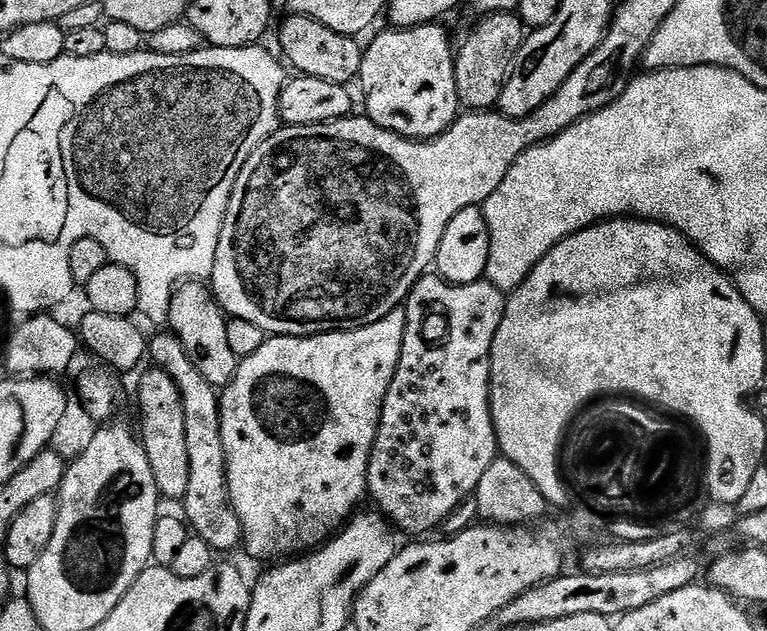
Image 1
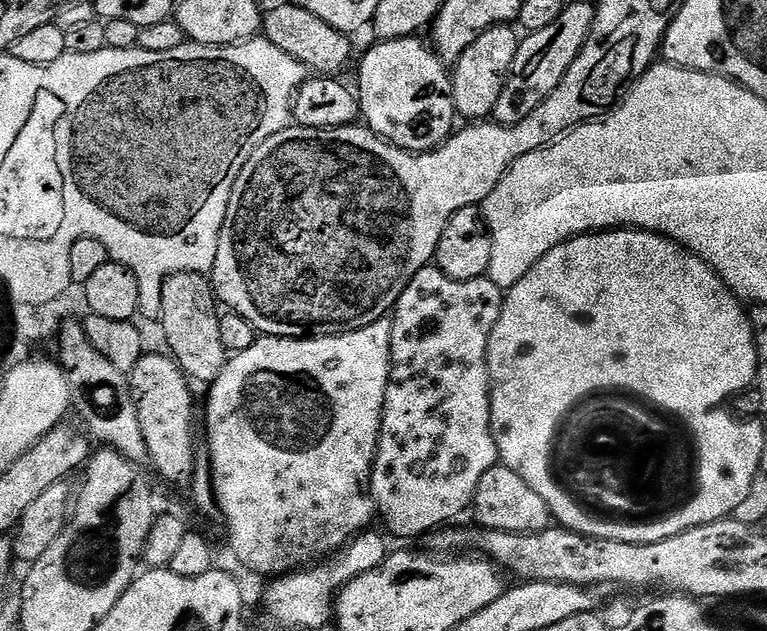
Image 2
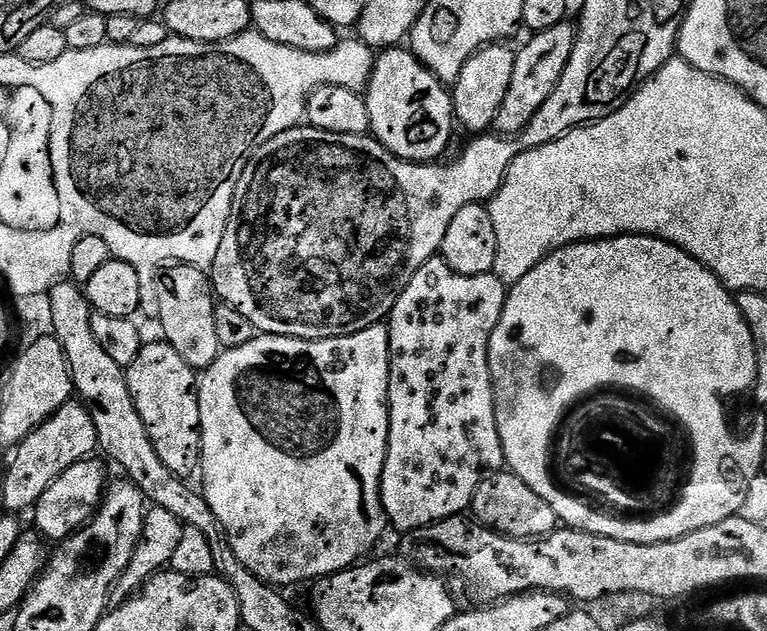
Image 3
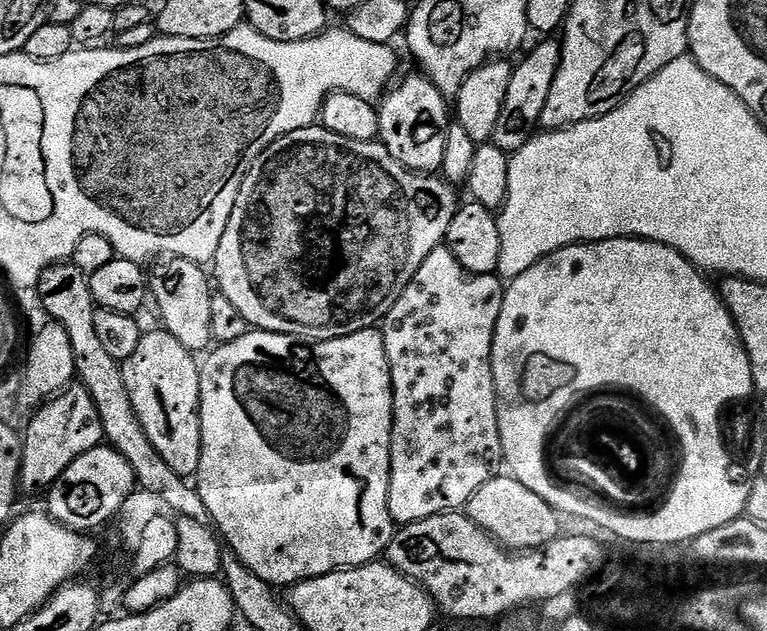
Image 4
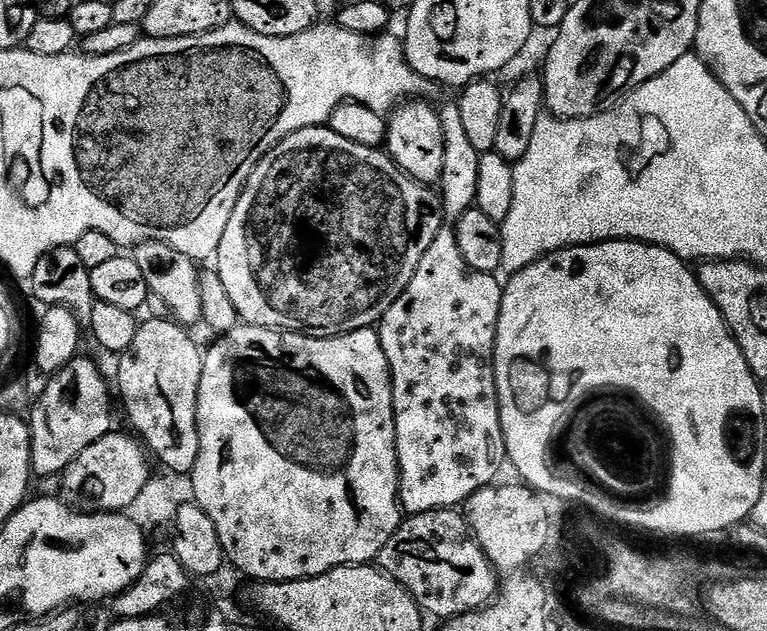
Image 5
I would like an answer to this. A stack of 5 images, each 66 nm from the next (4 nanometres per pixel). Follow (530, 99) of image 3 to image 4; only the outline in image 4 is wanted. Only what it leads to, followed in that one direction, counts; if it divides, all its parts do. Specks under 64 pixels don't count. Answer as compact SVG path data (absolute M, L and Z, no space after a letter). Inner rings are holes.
M544 38L537 48L529 47L523 53L524 61L513 67L510 87L506 89L506 102L502 102L502 111L498 123L494 126L491 143L501 152L509 154L522 150L526 142L537 135L540 128L542 110L546 110L546 98L550 98L550 86L554 86L554 74L558 74L561 45L555 39Z

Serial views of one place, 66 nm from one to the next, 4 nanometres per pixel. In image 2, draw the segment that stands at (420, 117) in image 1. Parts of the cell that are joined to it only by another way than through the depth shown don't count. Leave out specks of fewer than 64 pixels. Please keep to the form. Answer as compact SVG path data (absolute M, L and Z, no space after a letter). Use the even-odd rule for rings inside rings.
M416 36L401 40L381 40L360 60L360 115L363 123L377 136L388 140L407 152L433 152L454 131L457 123L456 107L452 97L452 78L445 61L441 60L431 43L420 41Z

